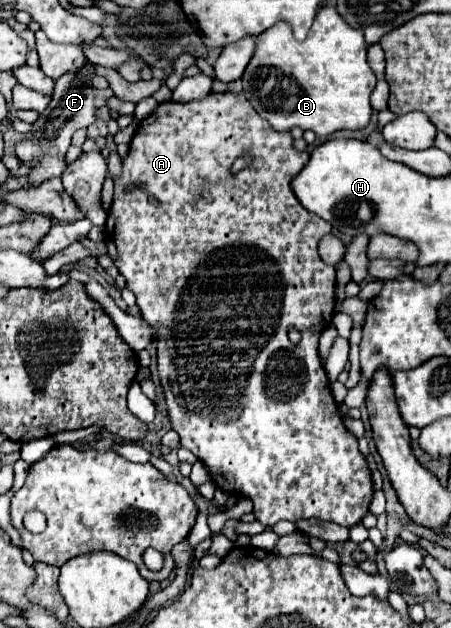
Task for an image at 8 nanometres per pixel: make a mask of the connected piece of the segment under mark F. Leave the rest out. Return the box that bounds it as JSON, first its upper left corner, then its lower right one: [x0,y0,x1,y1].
[17,63,97,187]

